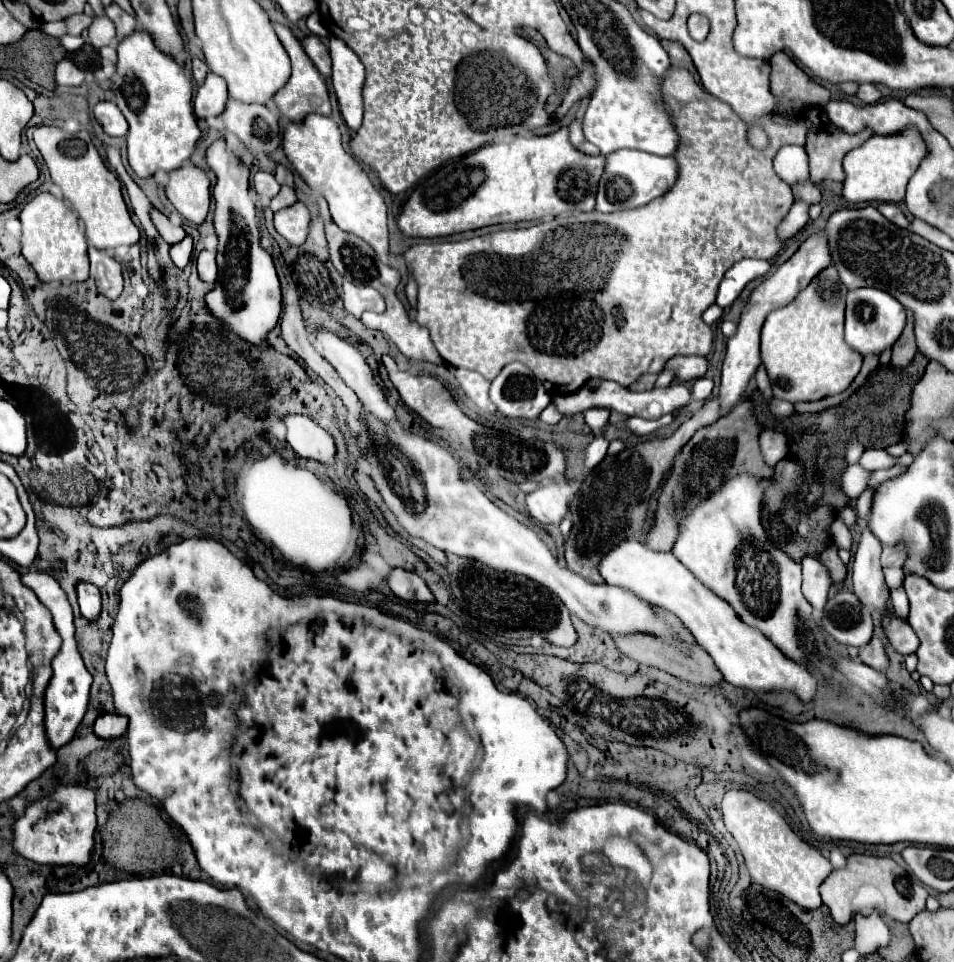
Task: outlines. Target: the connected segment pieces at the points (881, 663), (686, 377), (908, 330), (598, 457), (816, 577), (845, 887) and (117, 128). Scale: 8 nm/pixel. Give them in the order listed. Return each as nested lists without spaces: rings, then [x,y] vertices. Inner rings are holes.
[[[873,637],[871,643],[867,643],[867,647],[859,649],[859,661],[863,661],[865,665],[869,665],[877,671],[887,671],[889,657],[883,647],[883,641],[879,637]]]
[[[699,355],[673,357],[667,361],[667,365],[677,371],[677,379],[681,379],[681,381],[691,381],[691,379],[703,377],[707,373],[707,359],[699,357]]]
[[[907,309],[907,325],[901,337],[893,345],[891,363],[895,363],[895,367],[905,367],[907,363],[913,361],[915,351],[917,351],[917,345],[915,345],[915,335],[913,335],[913,311]]]
[[[595,435],[595,439],[585,447],[585,467],[587,469],[595,469],[605,459],[607,445],[609,441],[605,441],[601,435]]]
[[[803,557],[803,595],[815,609],[823,609],[827,603],[829,589],[833,585],[829,569],[819,561],[819,557]]]
[[[851,855],[847,859],[847,865],[843,869],[835,869],[823,883],[821,883],[821,899],[823,905],[831,909],[831,917],[839,925],[847,925],[853,917],[853,907],[851,901],[857,893],[859,887],[863,885],[873,885],[877,887],[883,897],[885,897],[885,913],[891,919],[897,921],[911,921],[917,913],[925,909],[925,901],[929,897],[927,889],[923,883],[915,877],[909,875],[899,863],[895,863],[891,857],[871,857],[871,855]]]
[[[101,101],[95,105],[93,109],[95,119],[103,125],[105,133],[111,137],[123,137],[127,135],[127,121],[123,117],[123,113],[119,111],[119,107],[113,101]]]

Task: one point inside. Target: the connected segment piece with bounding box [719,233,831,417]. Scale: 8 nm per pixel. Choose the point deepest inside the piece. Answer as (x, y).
(743, 357)

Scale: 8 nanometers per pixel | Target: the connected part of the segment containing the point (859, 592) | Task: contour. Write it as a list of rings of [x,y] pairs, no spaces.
[[[869,527],[863,529],[853,563],[853,593],[869,611],[877,609],[881,615],[889,605],[889,587],[885,585],[881,563],[881,543]]]

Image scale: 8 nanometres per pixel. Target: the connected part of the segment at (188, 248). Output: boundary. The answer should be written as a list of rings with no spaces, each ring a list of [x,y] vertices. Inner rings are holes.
[[[187,235],[183,241],[179,241],[177,245],[171,247],[171,257],[173,257],[173,261],[175,261],[175,265],[177,265],[179,269],[183,269],[183,267],[189,263],[191,251],[193,251],[193,241],[191,241],[189,235]]]

